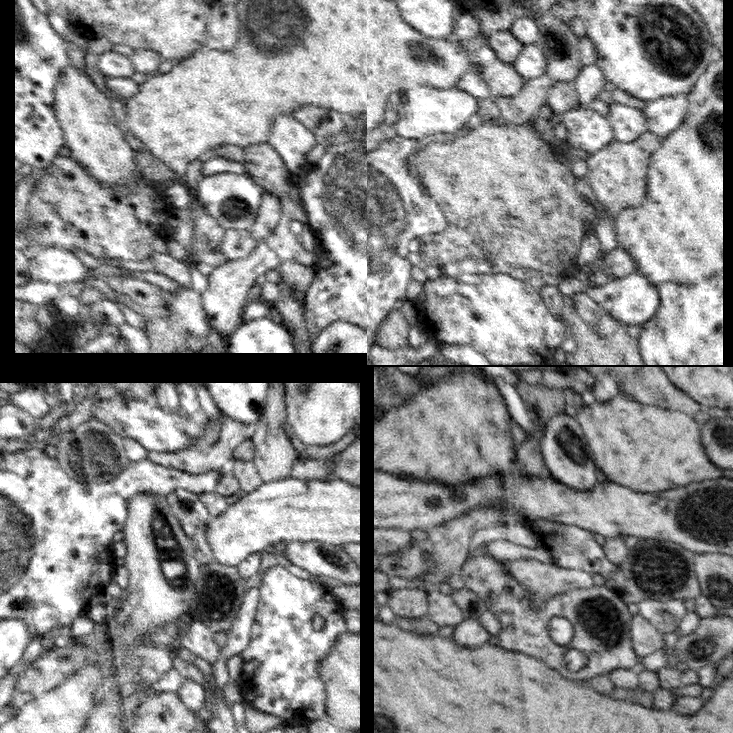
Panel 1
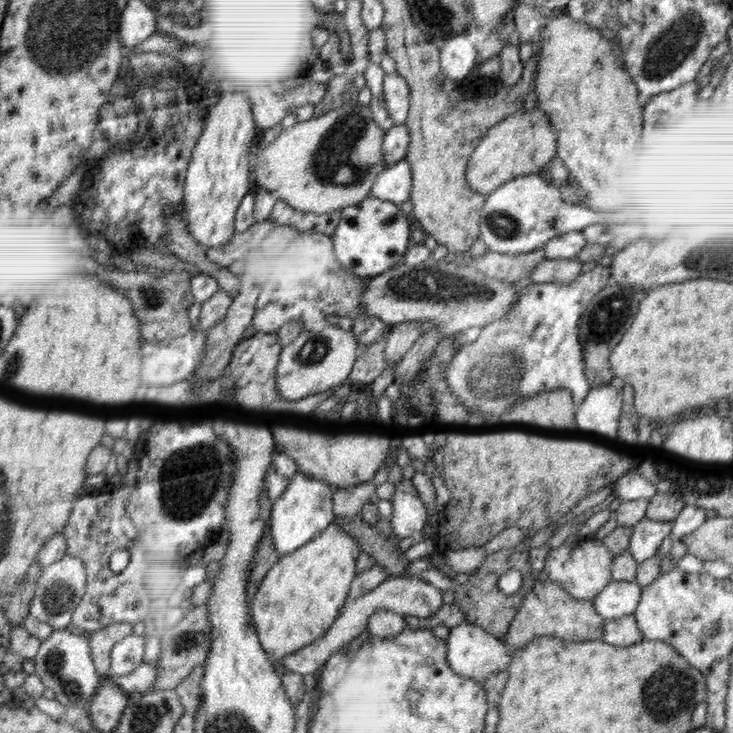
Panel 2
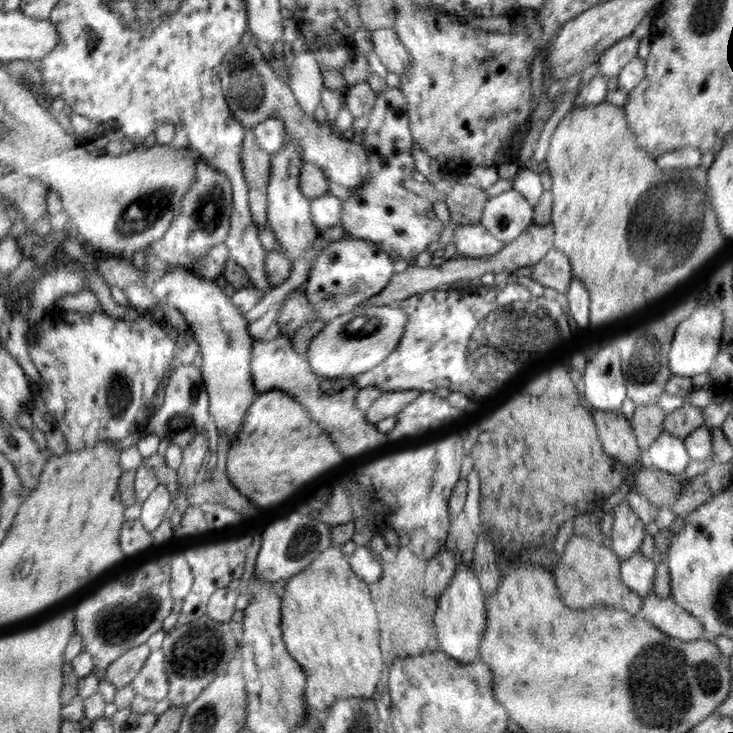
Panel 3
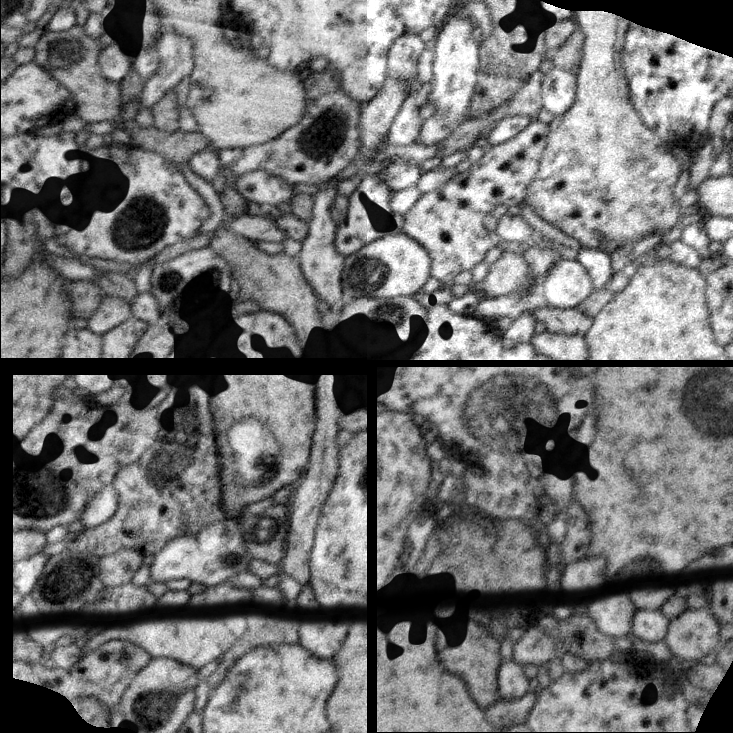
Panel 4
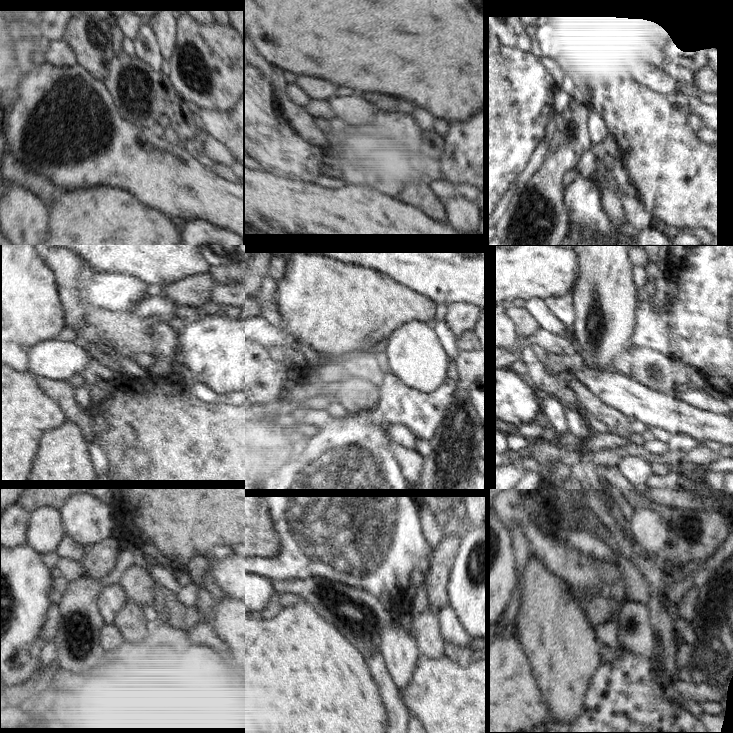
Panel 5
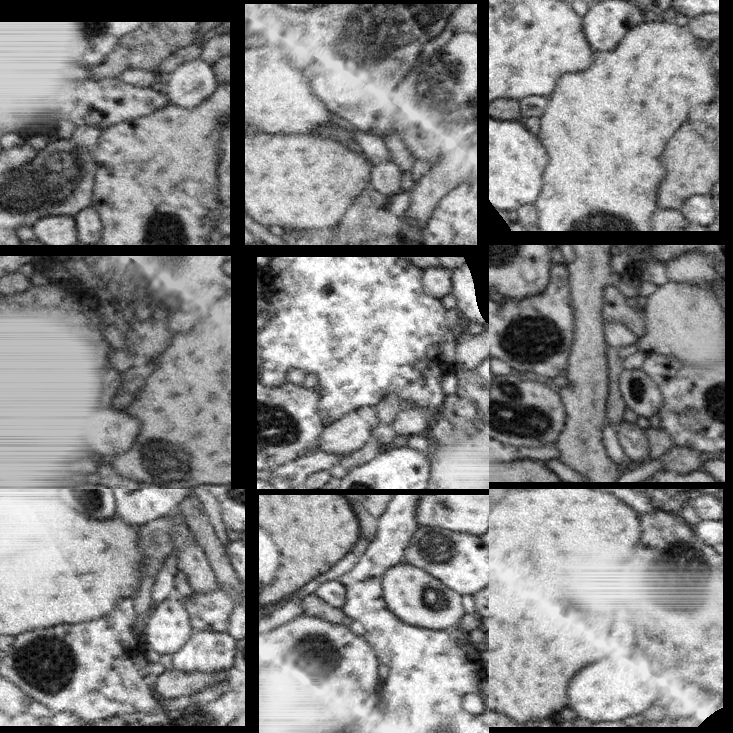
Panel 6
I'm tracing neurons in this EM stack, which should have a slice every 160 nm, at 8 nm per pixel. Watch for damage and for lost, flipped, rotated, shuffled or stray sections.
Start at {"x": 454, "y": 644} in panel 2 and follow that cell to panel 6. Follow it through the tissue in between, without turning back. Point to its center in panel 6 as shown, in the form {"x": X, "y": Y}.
{"x": 606, "y": 23}

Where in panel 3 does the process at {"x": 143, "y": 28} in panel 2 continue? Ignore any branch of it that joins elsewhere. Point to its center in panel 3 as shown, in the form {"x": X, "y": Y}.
{"x": 1, "y": 36}

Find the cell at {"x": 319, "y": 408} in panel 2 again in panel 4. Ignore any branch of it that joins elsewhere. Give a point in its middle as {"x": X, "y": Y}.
{"x": 262, "y": 397}

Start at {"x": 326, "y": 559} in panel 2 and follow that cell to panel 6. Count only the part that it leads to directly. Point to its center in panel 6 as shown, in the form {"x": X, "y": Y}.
{"x": 294, "y": 182}

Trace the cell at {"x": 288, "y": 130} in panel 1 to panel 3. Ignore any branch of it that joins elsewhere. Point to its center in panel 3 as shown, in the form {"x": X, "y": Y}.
{"x": 555, "y": 271}

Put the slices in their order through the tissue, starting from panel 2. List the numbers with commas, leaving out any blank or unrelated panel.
2, 5, 1, 3, 4, 6

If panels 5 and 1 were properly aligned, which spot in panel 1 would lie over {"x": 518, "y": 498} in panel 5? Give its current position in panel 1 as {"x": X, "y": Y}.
{"x": 217, "y": 252}

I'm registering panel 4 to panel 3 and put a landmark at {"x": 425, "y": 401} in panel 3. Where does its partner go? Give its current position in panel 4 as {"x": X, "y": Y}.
{"x": 394, "y": 424}

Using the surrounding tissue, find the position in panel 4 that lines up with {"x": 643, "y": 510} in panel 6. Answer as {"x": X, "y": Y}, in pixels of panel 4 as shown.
{"x": 683, "y": 266}

